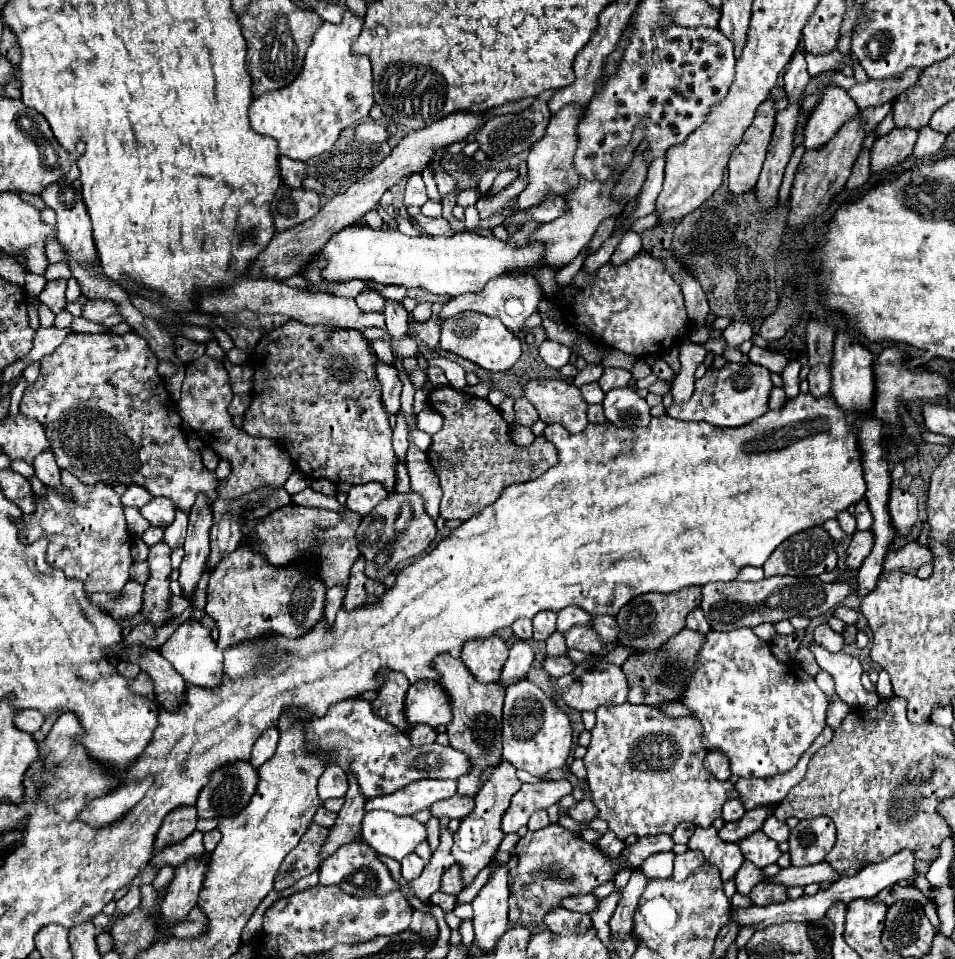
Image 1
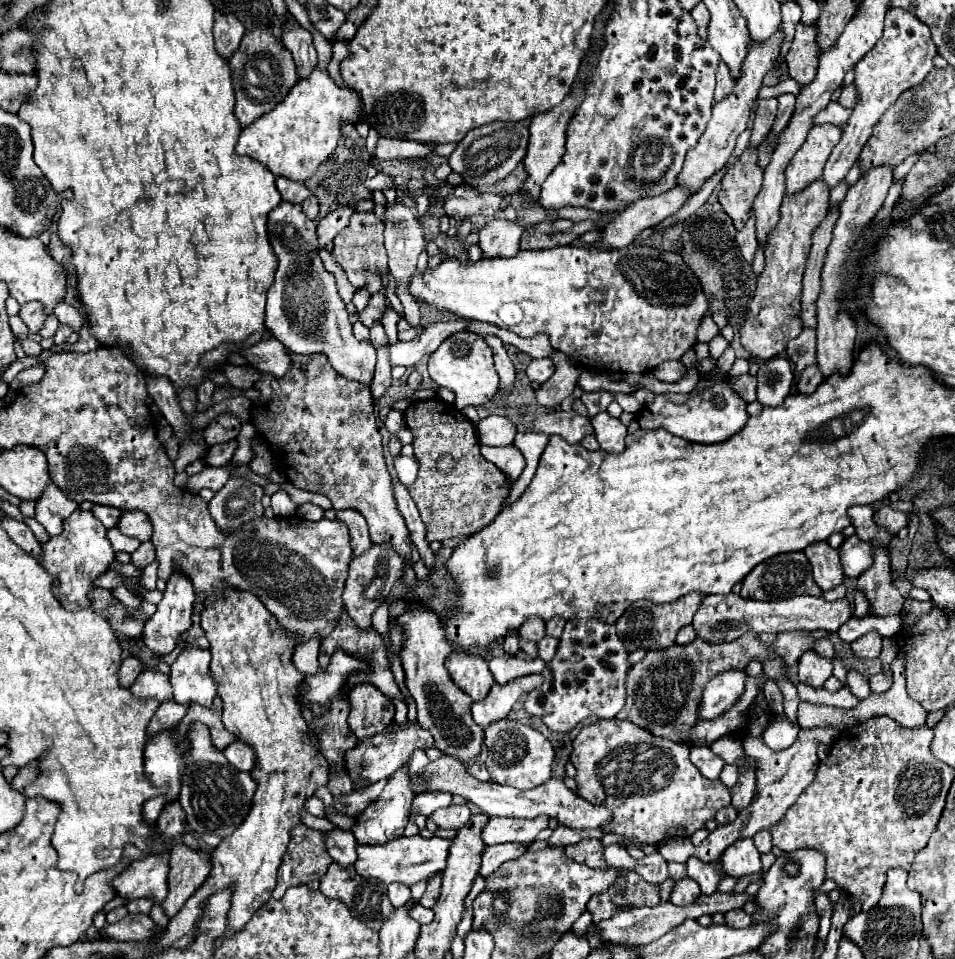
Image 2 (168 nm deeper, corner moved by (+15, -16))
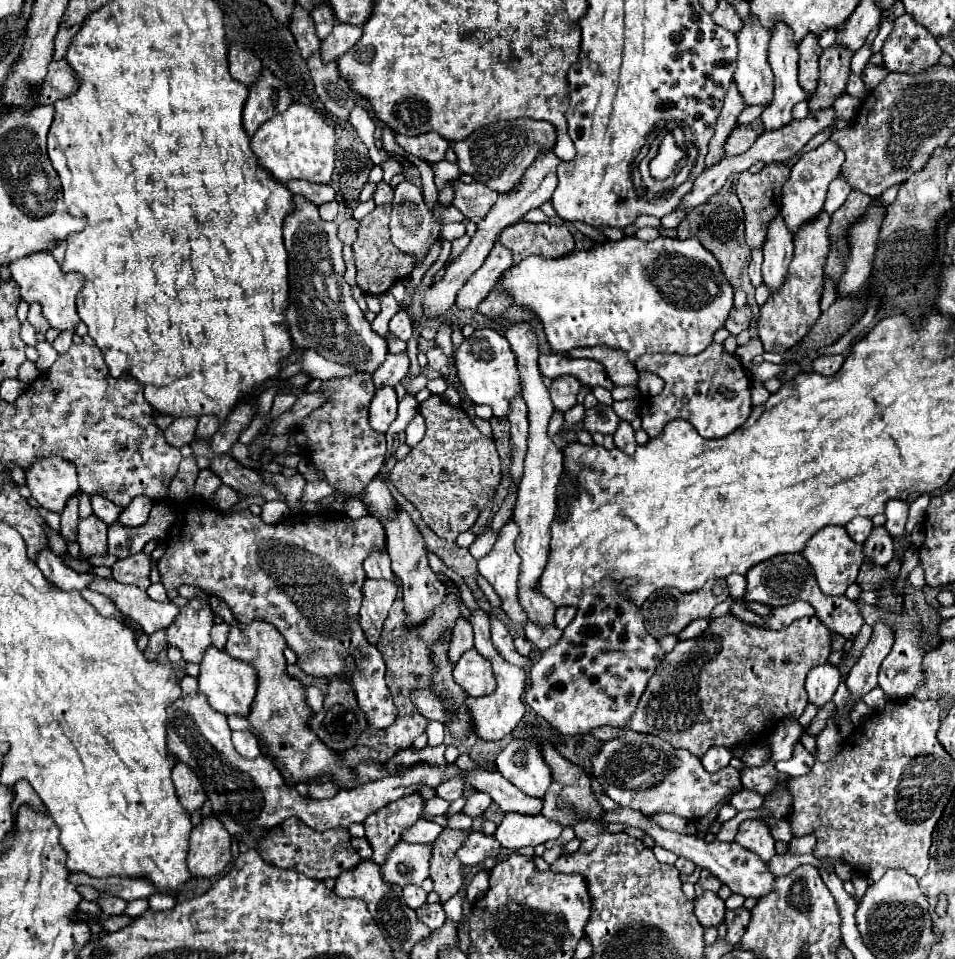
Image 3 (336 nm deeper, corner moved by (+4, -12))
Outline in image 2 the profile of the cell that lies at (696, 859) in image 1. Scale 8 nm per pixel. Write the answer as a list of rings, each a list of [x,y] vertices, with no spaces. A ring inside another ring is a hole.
[[[684,878],[676,882],[670,902],[676,906],[690,906],[698,896],[700,896],[700,886],[692,878]]]

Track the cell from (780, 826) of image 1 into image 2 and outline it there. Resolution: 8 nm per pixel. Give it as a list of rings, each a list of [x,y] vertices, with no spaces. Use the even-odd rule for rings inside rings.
[[[770,830],[758,832],[758,834],[754,836],[754,844],[756,844],[758,852],[762,852],[762,854],[770,852],[770,850],[772,850],[772,836],[770,836]]]

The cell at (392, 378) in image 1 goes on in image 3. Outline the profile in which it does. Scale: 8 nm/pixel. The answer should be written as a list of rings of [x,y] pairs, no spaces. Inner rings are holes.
[[[293,196],[295,210],[287,216],[283,238],[289,252],[289,304],[285,308],[285,322],[291,332],[291,338],[301,348],[311,348],[321,354],[325,360],[353,366],[357,372],[375,372],[387,356],[387,342],[377,332],[371,330],[371,324],[365,320],[361,308],[357,306],[351,286],[345,282],[345,260],[341,256],[341,240],[337,238],[337,224],[325,222],[319,218],[317,206],[303,196]]]

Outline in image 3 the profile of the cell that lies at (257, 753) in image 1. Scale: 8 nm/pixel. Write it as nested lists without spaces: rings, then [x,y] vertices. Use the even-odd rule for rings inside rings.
[[[233,732],[233,746],[243,758],[253,760],[253,758],[261,756],[259,742],[251,732]]]

